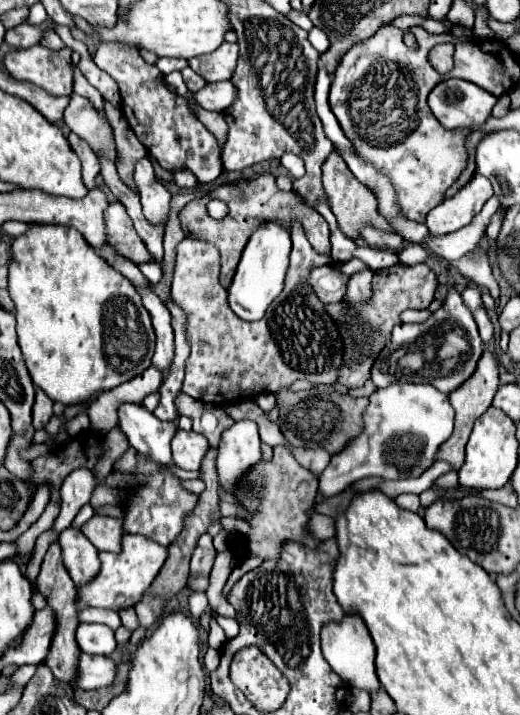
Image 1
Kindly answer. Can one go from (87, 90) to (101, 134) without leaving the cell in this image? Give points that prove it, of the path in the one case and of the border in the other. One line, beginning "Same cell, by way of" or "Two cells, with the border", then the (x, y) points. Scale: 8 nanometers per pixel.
Two cells, with the border (74, 92), (76, 94), (82, 95), (83, 97), (88, 97), (91, 100), (91, 103), (100, 111), (100, 114), (102, 116), (105, 115)

